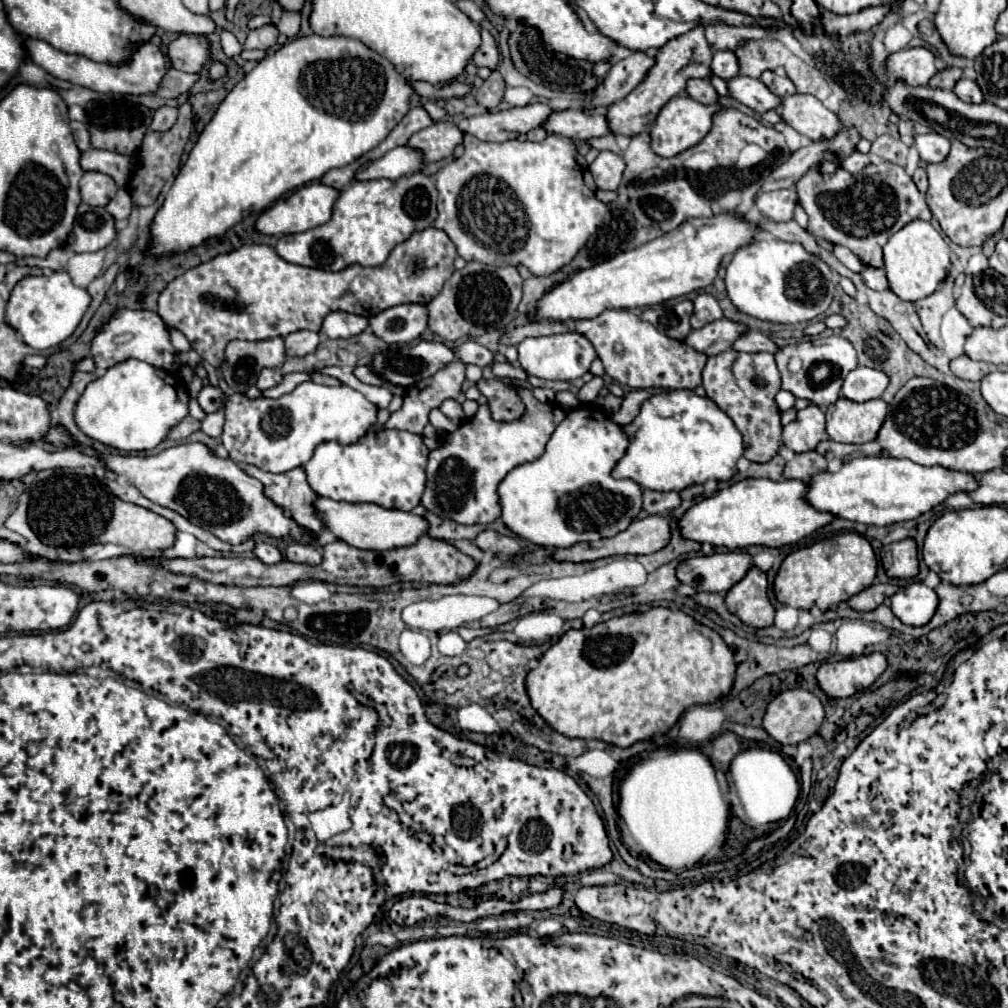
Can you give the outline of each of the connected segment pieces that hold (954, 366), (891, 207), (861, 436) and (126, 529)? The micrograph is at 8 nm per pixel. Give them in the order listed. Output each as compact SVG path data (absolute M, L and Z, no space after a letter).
M966 355L956 357L956 359L950 363L950 369L952 369L952 373L954 373L956 377L966 379L966 381L980 381L982 377L986 377L986 375L990 373L990 365L988 365L988 363L968 359Z
M870 163L864 171L852 175L838 167L830 175L822 175L818 165L796 183L798 201L808 213L808 229L832 245L848 247L866 265L882 267L884 243L914 219L930 221L932 213L916 189L912 177L896 163Z
M840 397L826 407L826 433L838 443L866 443L874 441L878 429L884 423L888 405L882 399L870 399L864 403Z
M116 495L110 497L110 519L106 519L106 527L104 527L104 535L100 535L100 543L122 545L122 547L128 547L130 551L144 551L144 549L162 551L172 547L174 539L176 539L176 529L162 515L156 515L140 505L126 503Z

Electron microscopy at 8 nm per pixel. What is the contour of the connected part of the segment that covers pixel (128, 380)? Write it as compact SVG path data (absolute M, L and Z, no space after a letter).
M126 359L88 383L76 403L76 423L92 439L118 451L154 449L188 415L188 389L168 381L168 373L138 359Z

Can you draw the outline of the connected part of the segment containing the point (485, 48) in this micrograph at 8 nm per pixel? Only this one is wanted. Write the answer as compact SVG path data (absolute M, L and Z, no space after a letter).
M482 31L482 45L476 51L472 63L476 67L488 67L490 71L494 71L498 67L498 61L500 61L500 53L498 53L494 37L488 31Z

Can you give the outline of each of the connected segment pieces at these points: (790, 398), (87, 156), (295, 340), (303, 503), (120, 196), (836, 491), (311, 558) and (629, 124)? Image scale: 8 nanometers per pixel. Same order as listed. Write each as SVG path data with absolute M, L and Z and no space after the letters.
M778 391L776 397L774 397L774 401L776 401L776 405L778 405L782 411L788 411L788 409L792 409L792 405L794 405L794 395L788 393L788 391Z
M90 147L88 151L82 153L80 157L80 167L82 171L100 171L110 175L118 187L126 187L128 175L134 171L134 155L126 157L114 151L104 151Z
M294 331L284 337L286 343L286 355L290 357L302 357L312 351L316 351L320 341L320 335L316 331Z
M248 465L246 471L252 477L260 479L266 495L274 503L280 503L284 511L288 511L288 515L292 515L300 525L312 529L318 535L326 531L324 523L316 517L316 511L314 511L314 501L318 499L318 495L308 485L306 473L302 467L296 467L286 473L278 473L278 475L262 471L254 465Z
M118 189L118 193L106 205L106 211L114 219L128 219L128 215L132 211L132 197L128 195L128 191L126 189Z
M856 457L842 465L836 473L820 473L810 479L808 501L818 511L830 511L836 517L858 521L864 525L894 525L916 519L950 495L960 491L974 491L978 479L972 473L946 469L940 465L924 467L910 459L894 457Z
M290 543L286 549L286 559L292 563L306 563L306 565L320 565L322 555L318 549L306 543Z
M696 27L672 41L668 41L656 55L656 65L650 69L650 73L646 75L646 79L624 99L612 103L608 107L608 129L614 135L626 135L626 137L634 137L642 131L648 129L650 123L654 123L656 115L660 113L660 109L676 95L680 95L684 91L684 83L692 77L700 77L706 79L714 85L714 89L718 91L718 95L728 95L728 87L726 81L716 77L710 69L712 63L712 49L704 37L704 27Z

